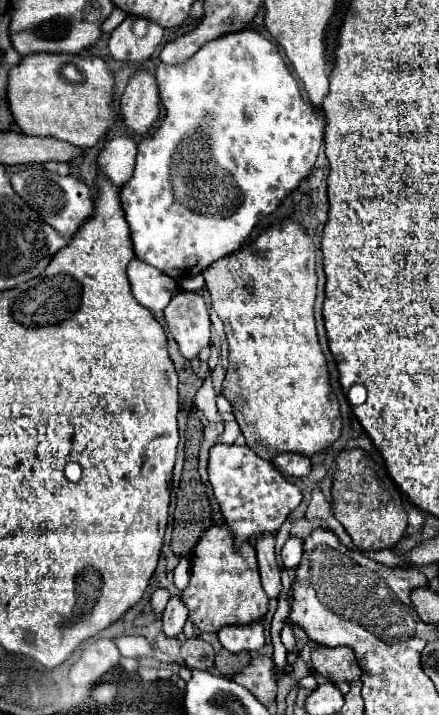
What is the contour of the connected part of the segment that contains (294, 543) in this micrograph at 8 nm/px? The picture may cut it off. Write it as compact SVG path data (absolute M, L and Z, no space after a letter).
M294 535L284 543L284 547L282 547L282 551L280 551L280 557L282 557L282 563L284 563L286 569L300 565L302 547L304 547L304 539L294 537Z

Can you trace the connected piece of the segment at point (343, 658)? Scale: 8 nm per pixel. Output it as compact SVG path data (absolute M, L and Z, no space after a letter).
M318 647L312 651L312 665L330 683L352 683L362 675L356 655L348 647Z

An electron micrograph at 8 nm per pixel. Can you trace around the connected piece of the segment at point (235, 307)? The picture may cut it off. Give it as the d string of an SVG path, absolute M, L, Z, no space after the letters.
M286 219L284 225L274 225L270 229L266 229L254 243L254 247L244 246L236 253L212 263L208 269L204 269L204 279L206 279L206 289L212 297L212 309L216 311L216 315L224 321L224 331L226 331L226 339L228 339L228 363L230 367L226 369L226 377L222 383L222 395L230 401L232 409L234 409L234 417L240 425L240 431L246 439L246 445L260 455L262 459L274 459L278 453L284 451L296 451L302 455L314 455L322 449L326 449L332 441L336 441L340 437L340 411L338 411L338 401L336 395L332 393L332 387L328 383L328 369L326 369L326 359L324 353L320 351L318 345L318 337L316 337L316 325L314 325L314 299L316 299L316 271L314 271L314 241L308 237L306 229L294 221L294 219Z

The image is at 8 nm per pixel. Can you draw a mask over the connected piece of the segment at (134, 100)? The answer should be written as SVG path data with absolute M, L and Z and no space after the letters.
M138 69L126 85L120 107L128 129L136 135L146 133L160 113L160 89L156 77L146 69Z

